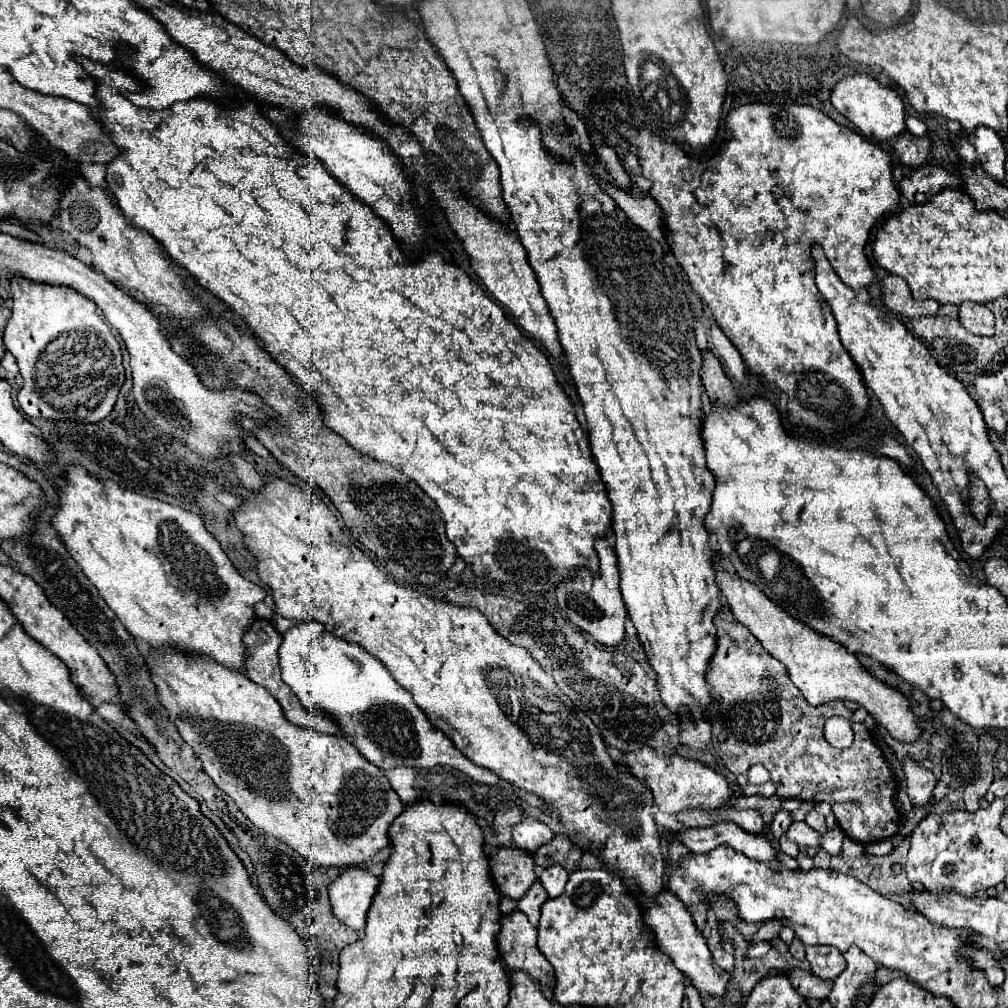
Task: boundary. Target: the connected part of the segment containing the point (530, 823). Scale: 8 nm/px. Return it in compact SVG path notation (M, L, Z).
M524 818L520 824L512 826L512 842L530 854L536 852L540 846L548 844L552 838L554 832L536 818Z

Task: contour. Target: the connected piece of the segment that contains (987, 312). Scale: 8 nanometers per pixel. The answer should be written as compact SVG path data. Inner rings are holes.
M964 302L960 306L960 324L976 336L992 336L994 334L994 314L988 306Z

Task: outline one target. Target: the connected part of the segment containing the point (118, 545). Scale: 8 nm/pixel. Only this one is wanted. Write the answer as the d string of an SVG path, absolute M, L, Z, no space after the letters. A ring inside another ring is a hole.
M68 466L66 472L64 472L64 482L60 482L56 490L58 490L58 502L60 504L58 504L56 514L52 516L52 528L56 530L58 538L64 542L70 558L80 566L84 576L88 576L88 580L96 586L96 590L104 598L104 602L110 606L112 612L116 612L116 616L120 618L120 622L124 622L126 630L132 636L142 638L152 646L174 646L178 650L194 650L196 654L210 656L210 658L214 658L216 662L220 662L224 666L232 666L232 670L244 670L246 654L244 654L242 636L248 630L248 626L252 624L252 620L256 620L256 614L254 614L254 608L252 608L254 602L264 600L266 590L262 586L258 586L258 584L248 582L246 578L242 578L236 572L236 568L232 566L228 556L222 552L218 540L204 528L204 524L202 524L198 514L186 512L186 510L182 510L178 506L170 506L166 502L160 502L160 500L154 500L154 498L148 498L148 496L140 496L140 494L136 494L132 490L122 488L120 484L116 484L112 480L98 480L88 470L84 470L82 466Z

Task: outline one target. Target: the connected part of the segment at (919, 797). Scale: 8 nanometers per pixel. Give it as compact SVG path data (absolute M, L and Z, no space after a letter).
M902 760L900 762L906 778L908 778L908 796L916 808L924 808L932 800L932 792L936 786L936 778L930 770L924 770L914 760Z

